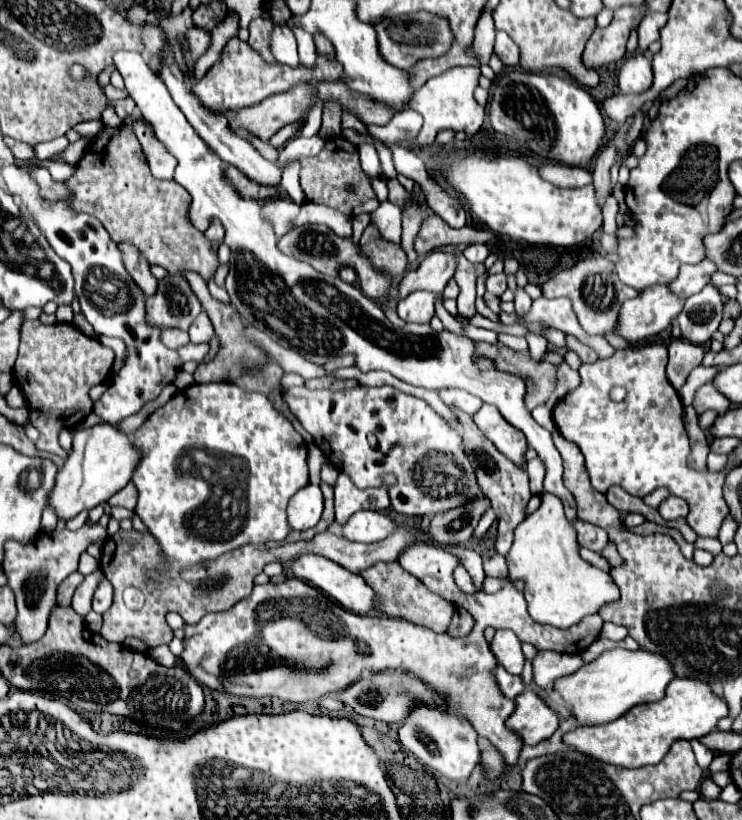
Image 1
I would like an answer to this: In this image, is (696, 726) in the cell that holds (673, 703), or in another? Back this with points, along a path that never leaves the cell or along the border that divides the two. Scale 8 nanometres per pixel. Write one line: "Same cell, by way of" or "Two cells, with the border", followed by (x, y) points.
Same cell, by way of (680, 719)

